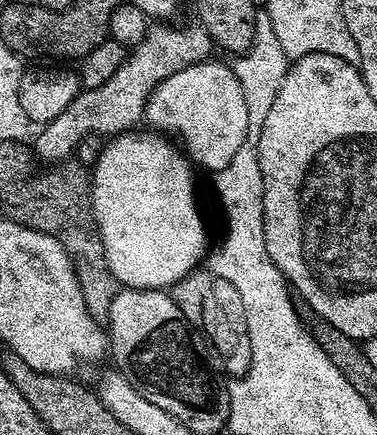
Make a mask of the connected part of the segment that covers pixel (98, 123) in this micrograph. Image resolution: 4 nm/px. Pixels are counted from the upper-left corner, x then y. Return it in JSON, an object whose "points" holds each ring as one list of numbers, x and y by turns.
{"points":[[156,23,148,34,125,56,123,63,106,79,102,87,80,91,68,107,54,120,45,124,36,137,34,151,44,163,67,161,75,154,79,143,86,135,116,135,127,125,145,116,148,98,168,76,192,64,200,64,213,56,214,42,199,24,193,23,185,29,176,25]]}

